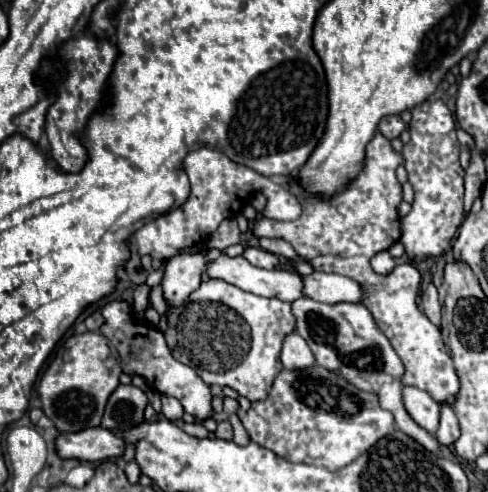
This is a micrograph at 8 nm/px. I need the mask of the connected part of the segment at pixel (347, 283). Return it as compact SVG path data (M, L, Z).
M315 272L311 276L303 276L303 282L305 282L305 296L319 302L327 304L363 302L365 298L363 286L341 274Z

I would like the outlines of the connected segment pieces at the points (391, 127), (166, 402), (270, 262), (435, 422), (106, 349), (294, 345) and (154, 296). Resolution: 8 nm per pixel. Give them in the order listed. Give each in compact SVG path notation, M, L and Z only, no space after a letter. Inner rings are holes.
M387 116L387 118L383 118L381 124L379 124L379 132L381 132L385 138L389 138L389 140L399 138L399 134L401 134L405 128L407 128L407 126L405 126L405 122L401 120L401 116Z
M163 396L161 400L163 400L163 416L167 420L171 420L171 422L181 420L181 416L185 412L183 406L181 406L181 402L177 398L171 398L171 396Z
M247 248L247 250L243 252L243 258L247 258L253 266L265 268L265 270L273 270L273 268L277 268L277 266L281 264L279 256L267 252L267 250L263 250L263 248Z
M411 386L403 388L403 400L405 400L405 408L409 416L429 434L435 434L439 428L441 406L427 392L419 388L411 388Z
M101 332L73 334L57 350L53 362L39 380L41 410L61 434L99 426L107 398L119 386L119 374L119 354Z
M289 334L281 350L281 362L287 370L309 370L315 366L315 356L299 334Z
M155 286L153 290L151 290L151 306L159 312L159 324L157 324L157 330L161 330L161 332L165 332L167 330L167 306L165 306L165 302L163 302L163 292L159 290L159 286Z

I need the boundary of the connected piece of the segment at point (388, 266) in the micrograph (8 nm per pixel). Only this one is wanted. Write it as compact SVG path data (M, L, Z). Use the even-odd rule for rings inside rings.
M379 252L377 256L371 258L371 268L377 274L389 274L395 268L395 260L389 256L389 252Z

